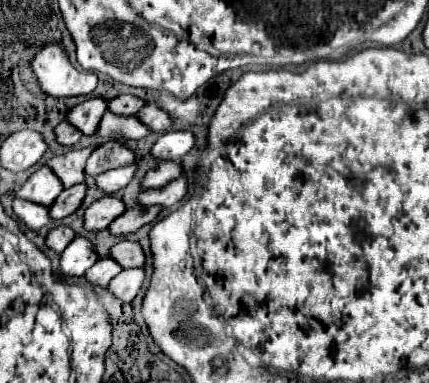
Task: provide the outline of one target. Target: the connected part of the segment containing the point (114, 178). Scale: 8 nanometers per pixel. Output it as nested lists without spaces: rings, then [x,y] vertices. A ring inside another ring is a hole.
[[[132,164],[132,166],[124,166],[124,168],[116,168],[116,170],[108,170],[104,174],[98,174],[96,176],[96,188],[104,194],[116,194],[132,180],[136,168],[138,166]]]

